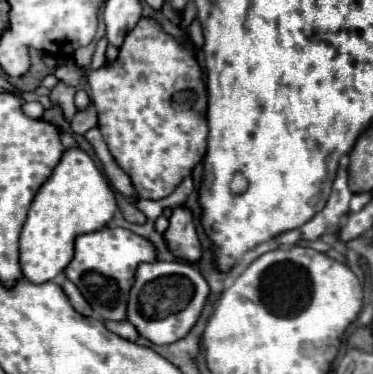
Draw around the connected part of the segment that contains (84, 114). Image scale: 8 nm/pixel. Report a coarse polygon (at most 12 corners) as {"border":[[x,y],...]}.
{"border":[[96,108],[76,112],[70,122],[74,132],[88,132],[98,126]]}

